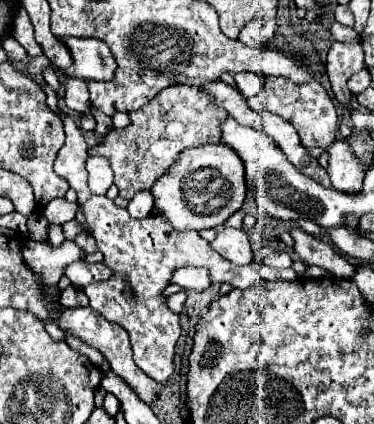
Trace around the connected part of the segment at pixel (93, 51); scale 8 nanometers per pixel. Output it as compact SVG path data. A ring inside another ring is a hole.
M61 37L59 39L73 57L73 71L71 75L79 79L93 79L93 81L105 81L113 77L115 63L111 57L109 47L101 43L99 39L79 39L79 37Z

